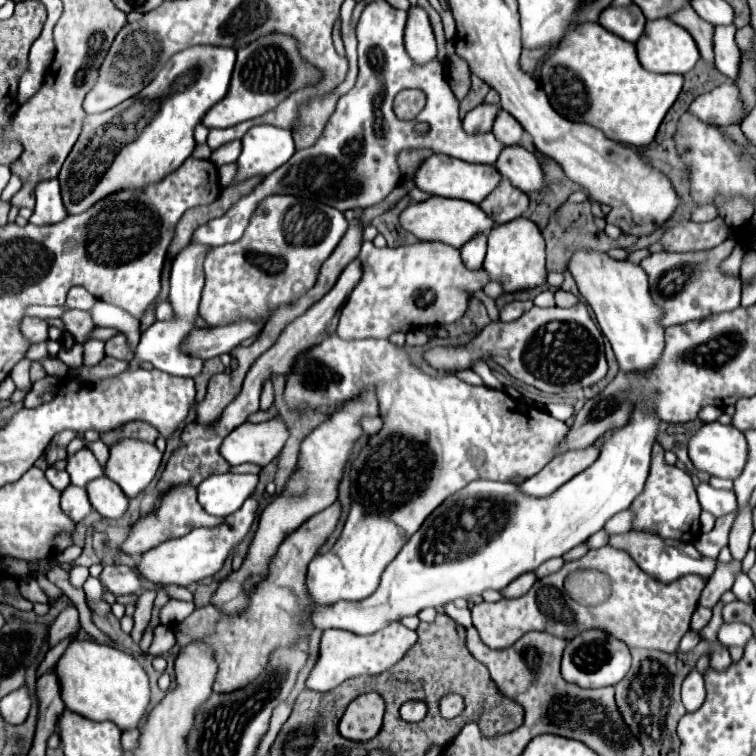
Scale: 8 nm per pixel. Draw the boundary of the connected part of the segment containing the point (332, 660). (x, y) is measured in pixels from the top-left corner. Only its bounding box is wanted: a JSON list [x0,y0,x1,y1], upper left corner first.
[306,622,416,692]

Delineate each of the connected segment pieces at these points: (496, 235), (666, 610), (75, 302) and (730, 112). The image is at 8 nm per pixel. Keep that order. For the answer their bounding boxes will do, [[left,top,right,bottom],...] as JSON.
[[484,218,546,292],[472,546,704,652],[66,288,96,310],[688,82,744,126]]

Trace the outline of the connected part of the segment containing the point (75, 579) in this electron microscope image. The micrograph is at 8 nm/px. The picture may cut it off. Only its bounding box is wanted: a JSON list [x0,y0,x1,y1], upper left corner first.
[70,566,89,588]

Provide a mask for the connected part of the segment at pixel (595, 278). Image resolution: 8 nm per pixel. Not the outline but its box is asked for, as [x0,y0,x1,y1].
[566,250,664,370]

